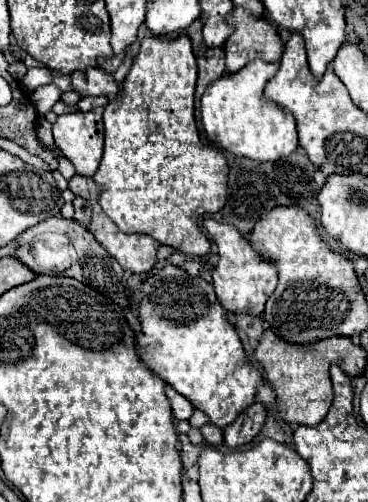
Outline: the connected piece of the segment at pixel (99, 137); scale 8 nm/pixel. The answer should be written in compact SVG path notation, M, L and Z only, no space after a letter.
M96 107L88 113L70 113L70 115L60 115L54 123L54 143L62 151L64 157L68 157L76 173L92 177L96 173L96 167L100 165L102 159L102 141L104 141L104 125L102 125L102 111L104 107Z

